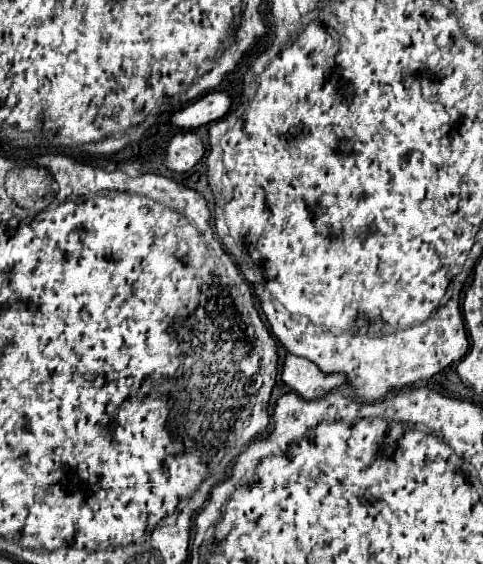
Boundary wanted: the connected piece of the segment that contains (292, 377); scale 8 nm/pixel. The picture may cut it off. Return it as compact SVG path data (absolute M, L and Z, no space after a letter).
M286 353L282 363L282 381L304 399L320 399L324 393L340 387L344 375L324 375L312 361Z

